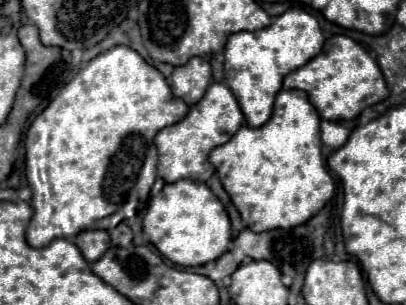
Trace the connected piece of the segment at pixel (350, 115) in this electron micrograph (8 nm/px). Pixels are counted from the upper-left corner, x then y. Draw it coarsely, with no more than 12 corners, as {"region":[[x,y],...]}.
{"region":[[348,36],[284,78],[324,120],[354,120],[388,96]]}

